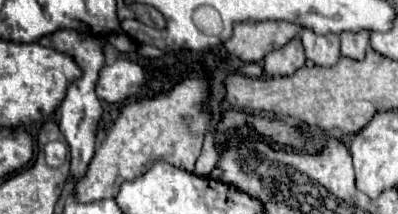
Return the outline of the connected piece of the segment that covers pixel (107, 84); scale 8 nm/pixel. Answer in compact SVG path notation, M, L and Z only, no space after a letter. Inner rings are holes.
M116 60L100 70L96 94L104 102L120 102L136 96L144 86L144 70L130 60Z

